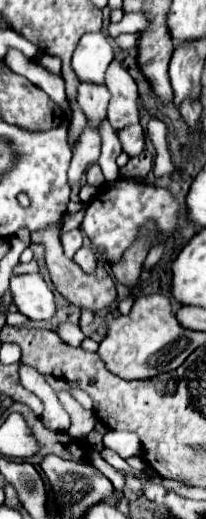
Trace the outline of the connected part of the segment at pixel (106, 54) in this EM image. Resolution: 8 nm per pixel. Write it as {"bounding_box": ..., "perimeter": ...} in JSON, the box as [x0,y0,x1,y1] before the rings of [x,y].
{"bounding_box":[72,33,114,85],"perimeter":[[[86,33],[82,35],[74,55],[72,55],[72,69],[78,81],[106,85],[104,73],[114,59],[114,51],[110,45],[110,37],[100,33]]]}

